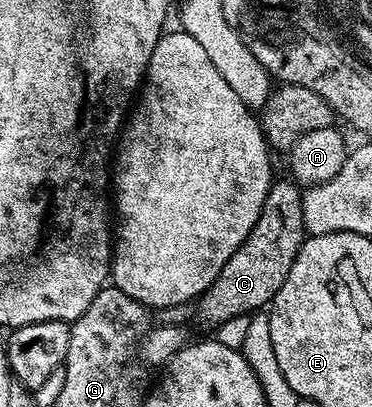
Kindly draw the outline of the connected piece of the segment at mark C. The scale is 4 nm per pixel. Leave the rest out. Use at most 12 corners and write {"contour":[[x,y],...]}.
{"contour":[[272,181],[198,299],[201,325],[262,311],[305,237],[303,190]]}

